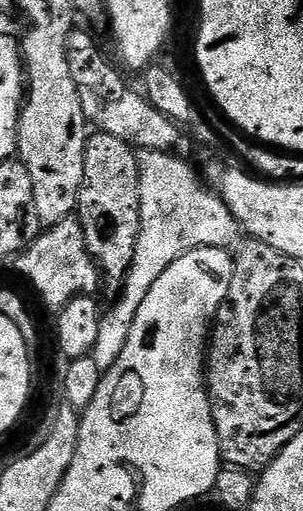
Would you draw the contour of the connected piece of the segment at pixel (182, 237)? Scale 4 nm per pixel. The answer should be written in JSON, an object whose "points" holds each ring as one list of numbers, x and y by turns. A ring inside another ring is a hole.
{"points":[[146,150,140,151,138,157,141,226,137,250,133,250,133,262,123,279,123,288,114,297,112,304,115,305,103,312,101,330,97,330,97,342,90,355,93,362,97,362,97,370,103,373,121,358,121,350,125,350,125,342,129,342,131,323,137,318,137,310,141,310,141,302,145,302,145,294,153,290,153,282,157,282,177,258,198,248,230,249,241,236,239,224,223,199,208,187,200,173,199,177,187,165,186,159,169,152]]}

